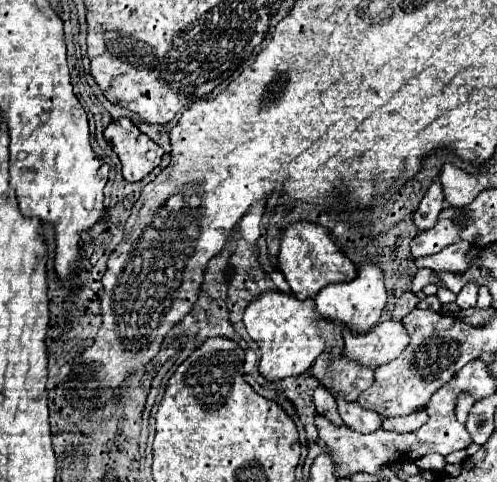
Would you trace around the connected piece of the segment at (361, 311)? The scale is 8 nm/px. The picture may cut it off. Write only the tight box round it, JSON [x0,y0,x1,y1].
[314,262,386,332]

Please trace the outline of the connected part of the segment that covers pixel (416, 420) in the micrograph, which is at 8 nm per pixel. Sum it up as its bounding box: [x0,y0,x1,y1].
[382,410,428,432]

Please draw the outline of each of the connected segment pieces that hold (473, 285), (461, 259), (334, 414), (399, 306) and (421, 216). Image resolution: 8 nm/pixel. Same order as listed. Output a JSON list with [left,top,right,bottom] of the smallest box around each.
[[456,282,480,310],[416,242,470,272],[314,386,342,424],[392,292,418,320],[414,180,444,230]]

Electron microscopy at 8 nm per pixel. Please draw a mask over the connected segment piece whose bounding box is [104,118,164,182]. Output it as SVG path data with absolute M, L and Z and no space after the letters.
M130 118L112 120L104 130L104 138L118 154L122 162L122 174L128 182L142 180L160 164L164 154L164 150L146 134L142 134Z

